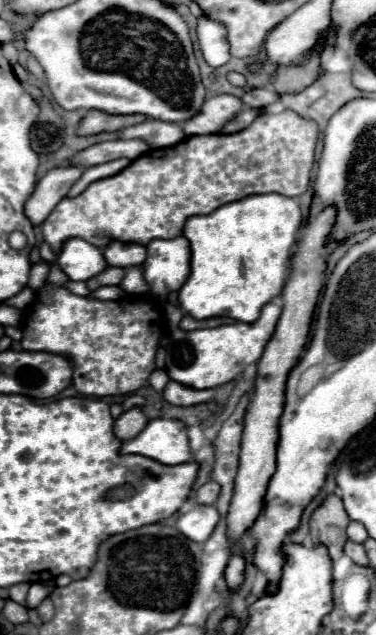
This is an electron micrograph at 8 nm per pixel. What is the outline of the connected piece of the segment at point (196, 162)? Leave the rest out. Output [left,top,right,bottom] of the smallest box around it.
[43,110,319,254]

